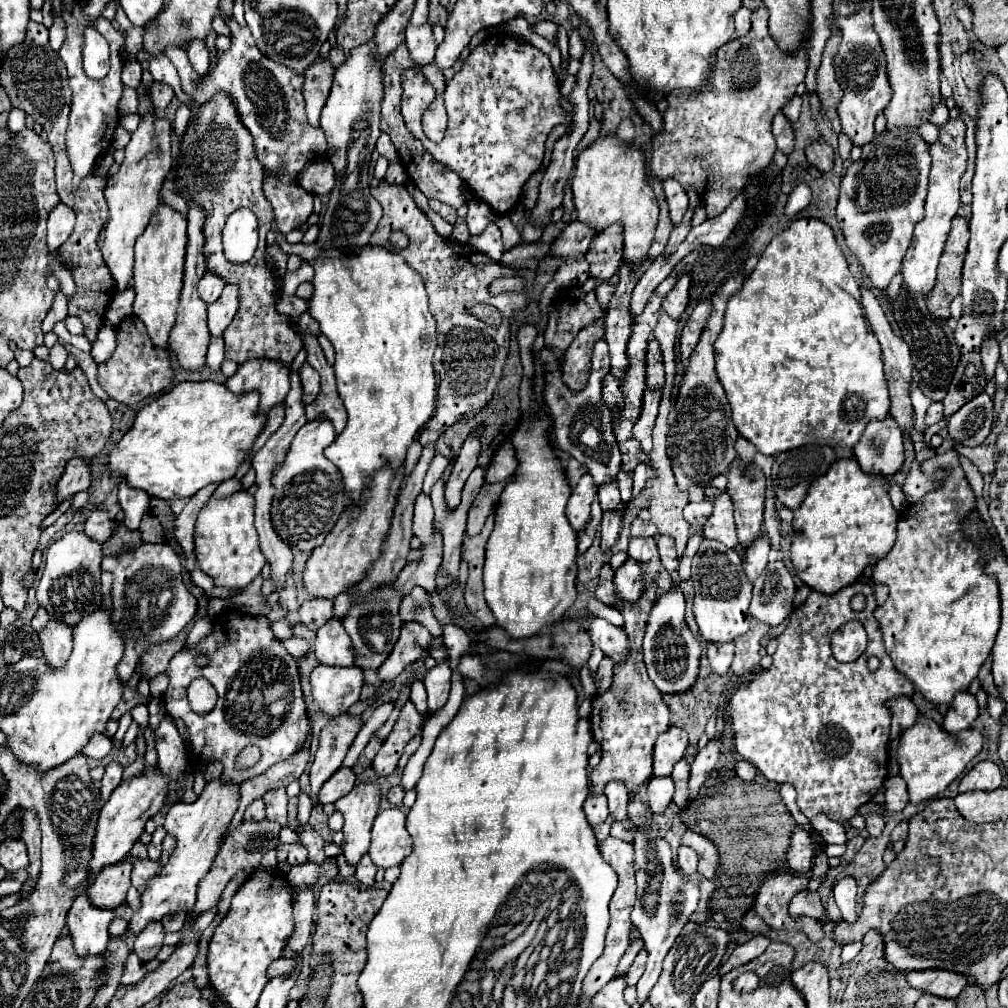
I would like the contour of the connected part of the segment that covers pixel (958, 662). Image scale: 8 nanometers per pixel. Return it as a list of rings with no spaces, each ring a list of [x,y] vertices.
[[[955,451],[935,455],[923,463],[923,473],[935,473],[939,467],[951,467],[951,477],[941,489],[927,493],[921,501],[909,503],[905,511],[899,513],[897,541],[889,555],[873,567],[873,581],[885,583],[889,587],[887,601],[875,609],[875,619],[883,631],[883,641],[895,667],[905,673],[913,685],[933,703],[951,703],[957,691],[969,687],[977,677],[981,665],[991,653],[995,635],[1001,621],[1001,601],[999,583],[993,575],[985,573],[987,547],[973,543],[961,529],[961,521],[969,517],[975,509],[975,493],[969,487],[965,473]]]

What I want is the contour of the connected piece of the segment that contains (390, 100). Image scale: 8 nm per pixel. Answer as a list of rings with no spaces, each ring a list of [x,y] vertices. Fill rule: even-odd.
[[[401,43],[393,55],[389,53],[385,59],[385,69],[383,69],[383,83],[385,83],[385,99],[383,99],[383,109],[381,109],[381,131],[387,133],[393,141],[393,145],[397,147],[397,153],[401,157],[401,163],[409,175],[409,179],[415,183],[415,187],[427,197],[427,199],[437,199],[441,203],[447,203],[455,209],[459,209],[463,205],[463,181],[457,173],[453,173],[451,169],[445,169],[441,163],[437,163],[433,159],[433,155],[429,151],[425,151],[425,147],[421,145],[419,139],[415,139],[411,135],[411,131],[405,127],[405,121],[401,117],[399,105],[401,105],[401,73],[407,67],[415,67],[415,63],[409,57],[409,51],[405,47],[405,43]]]

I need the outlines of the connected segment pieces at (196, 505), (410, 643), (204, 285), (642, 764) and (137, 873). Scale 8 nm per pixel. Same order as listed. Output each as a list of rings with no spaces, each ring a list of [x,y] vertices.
[[[209,485],[209,487],[201,489],[199,493],[195,493],[195,497],[189,499],[189,503],[181,511],[181,515],[175,519],[175,539],[183,549],[187,573],[191,573],[195,569],[195,555],[193,555],[193,525],[195,525],[195,519],[197,519],[199,509],[207,503],[207,499],[213,495],[215,489],[217,489],[215,485]]]
[[[403,623],[401,637],[399,637],[393,653],[385,659],[385,665],[381,665],[379,677],[383,681],[391,681],[397,675],[401,675],[401,671],[407,665],[417,661],[421,657],[421,653],[431,647],[431,641],[433,641],[433,635],[423,625]]]
[[[207,271],[207,273],[201,277],[197,289],[199,289],[199,295],[201,295],[201,299],[203,299],[205,303],[213,303],[213,301],[219,299],[219,295],[221,295],[223,289],[225,289],[225,285],[227,285],[227,283],[225,283],[221,277],[217,277],[217,275],[213,275],[213,273]]]
[[[643,593],[639,601],[635,603],[623,603],[619,605],[621,615],[625,617],[625,631],[629,635],[633,653],[629,659],[621,665],[615,665],[615,677],[613,687],[607,693],[599,693],[593,697],[593,711],[591,711],[591,727],[593,737],[599,743],[603,751],[601,763],[591,771],[591,791],[595,795],[603,793],[605,781],[619,779],[627,785],[627,789],[633,793],[639,785],[647,783],[651,777],[651,763],[653,763],[653,743],[657,735],[665,733],[669,729],[669,707],[665,705],[661,693],[657,693],[657,687],[647,675],[645,663],[643,663],[643,635],[649,619],[649,611],[655,605],[657,597],[653,593]]]
[[[127,857],[127,859],[133,863],[133,875],[131,875],[133,887],[141,887],[141,885],[145,885],[149,879],[153,879],[155,875],[161,873],[161,865],[159,865],[157,861],[133,859],[133,857]]]

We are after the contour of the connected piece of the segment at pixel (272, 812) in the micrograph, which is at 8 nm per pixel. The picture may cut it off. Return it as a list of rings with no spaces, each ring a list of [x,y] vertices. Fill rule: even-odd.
[[[285,787],[267,791],[263,801],[267,807],[267,819],[277,821],[285,827],[287,825],[287,791],[285,791]]]

